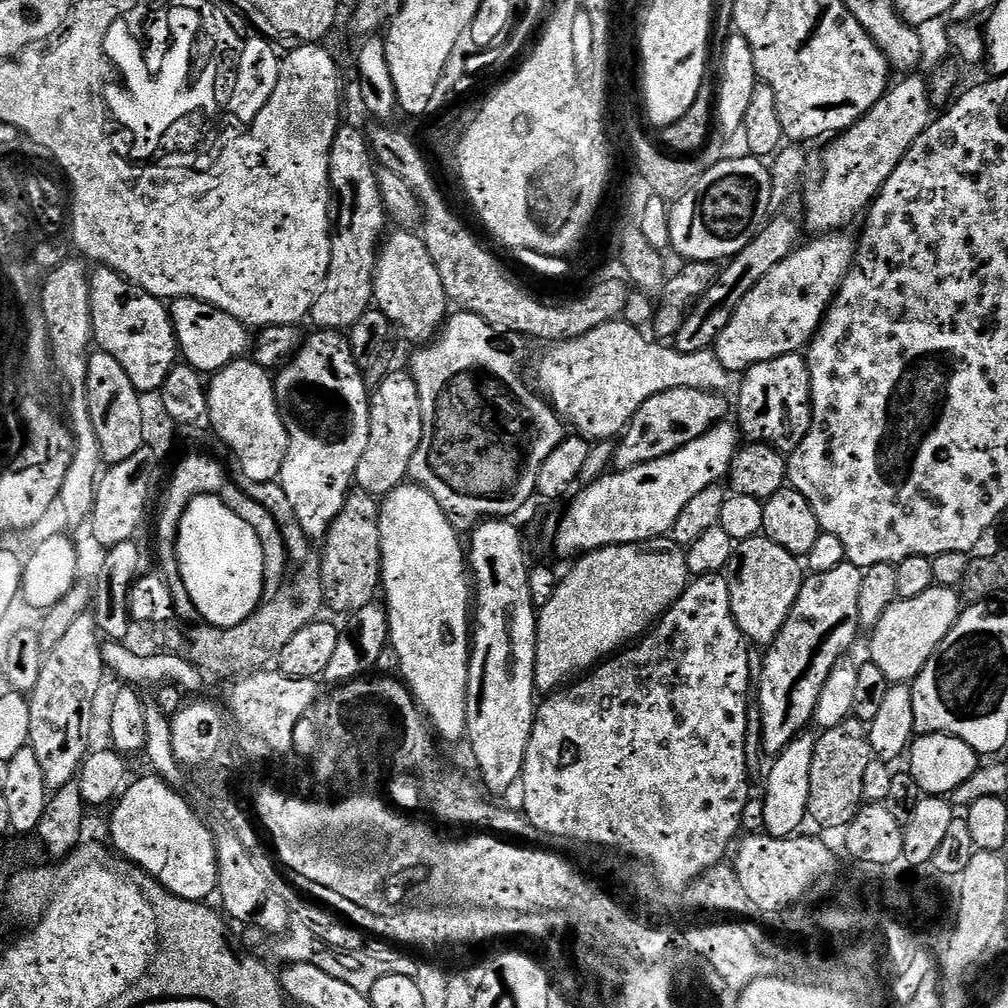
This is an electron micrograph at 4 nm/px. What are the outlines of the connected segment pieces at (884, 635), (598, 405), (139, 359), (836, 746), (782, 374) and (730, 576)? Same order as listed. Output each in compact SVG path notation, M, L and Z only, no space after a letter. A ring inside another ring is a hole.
M934 586L918 598L897 599L882 614L876 628L871 629L872 656L870 662L886 674L892 684L906 684L916 679L926 662L938 650L942 638L950 634L962 611L960 593L955 587Z
M621 318L598 326L573 340L561 340L553 343L540 356L536 364L536 384L539 395L548 401L551 411L555 412L565 425L572 424L577 433L589 442L612 440L619 437L627 428L634 414L643 404L650 402L654 394L666 390L689 388L717 394L727 393L727 388L734 384L733 373L718 362L715 351L703 348L697 352L679 352L675 346L643 336L641 329Z
M97 267L91 273L89 308L92 315L92 338L95 347L126 370L127 377L141 394L159 393L166 374L178 362L176 331L169 305L150 295L137 284L131 284L113 268Z
M855 718L846 719L834 726L825 728L816 737L814 758L810 762L810 802L808 814L811 823L821 824L824 828L843 830L860 813L866 801L862 794L862 781L866 775L866 766L873 760L872 747L868 741L868 725Z
M791 352L778 358L770 358L766 362L758 362L750 366L744 373L740 384L740 393L734 400L734 412L740 415L738 427L749 441L758 444L769 444L779 452L790 454L806 438L812 421L812 395L810 394L810 370L808 361L800 352Z
M759 534L735 545L726 569L726 579L735 624L745 639L767 646L785 625L786 618L801 593L806 574L799 557L782 550L778 542L770 542L767 536Z

